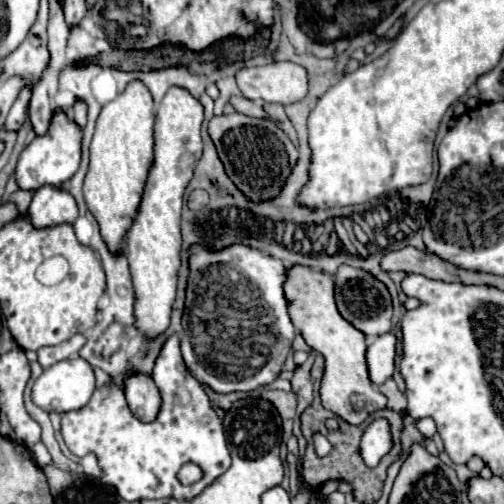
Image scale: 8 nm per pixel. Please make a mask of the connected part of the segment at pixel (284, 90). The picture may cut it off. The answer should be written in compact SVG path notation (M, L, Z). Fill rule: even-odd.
M294 62L244 68L236 74L242 94L254 102L294 104L308 94L308 72Z

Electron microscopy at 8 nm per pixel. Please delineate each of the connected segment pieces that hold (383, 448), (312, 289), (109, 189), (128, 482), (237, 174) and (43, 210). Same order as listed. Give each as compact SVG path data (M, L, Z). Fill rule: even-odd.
M383 418L373 420L366 428L360 444L364 462L368 466L376 466L380 458L390 450L390 446L392 446L392 437L388 421Z
M292 266L286 270L284 296L288 302L288 312L292 324L300 330L306 344L320 352L326 360L324 378L320 386L320 396L324 408L332 410L348 424L362 424L370 414L386 408L386 396L370 382L368 368L364 360L366 338L352 324L340 318L334 304L334 278L328 272L318 272L308 266Z
M130 82L126 90L116 100L108 102L98 116L96 132L90 144L90 166L84 178L84 198L90 212L96 216L102 238L108 242L110 250L118 250L124 244L124 234L128 232L132 218L140 206L142 188L144 188L144 180L146 180L146 174L152 162L152 150L154 150L152 128L154 128L154 102L152 102L152 96L148 94L148 88L142 82Z
M172 334L164 342L164 346L162 346L162 350L156 358L154 382L158 384L160 394L162 394L162 406L160 406L156 420L152 420L152 422L138 420L128 410L126 402L122 402L120 386L116 382L108 382L108 384L96 388L88 406L84 406L76 412L64 412L62 414L60 424L62 424L64 442L74 456L86 456L88 452L96 454L98 464L102 468L100 484L116 488L116 492L128 502L144 500L144 498L194 500L206 486L210 486L218 476L222 476L230 468L230 452L228 452L226 436L224 436L224 430L222 430L222 420L218 418L216 410L212 408L210 398L204 392L204 386L188 372L184 358L180 354L180 338L176 334ZM186 462L194 462L204 470L204 478L200 482L192 484L192 486L182 486L180 480L178 480L178 470Z
M234 112L228 116L214 116L208 124L208 132L228 178L250 202L264 202L280 194L286 178L298 162L298 150L278 124L274 124L272 120L248 118Z
M46 184L34 192L28 214L36 228L56 226L62 222L72 224L78 218L78 206L68 190Z

